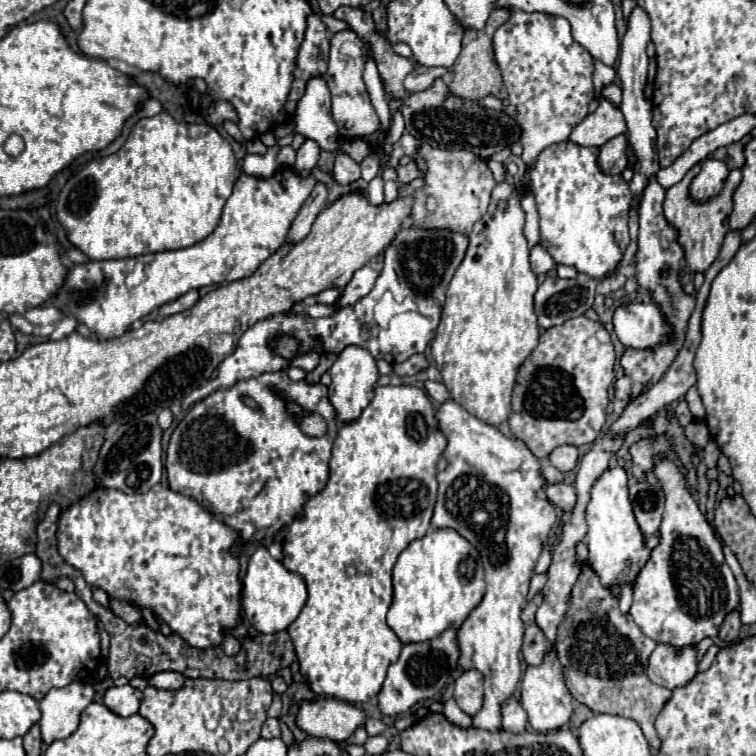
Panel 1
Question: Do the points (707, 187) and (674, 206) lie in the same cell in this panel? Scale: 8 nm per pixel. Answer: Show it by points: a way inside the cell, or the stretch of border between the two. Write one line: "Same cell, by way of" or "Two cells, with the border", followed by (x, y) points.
Two cells, with the border (695, 173), (689, 187), (689, 197), (695, 203), (706, 203), (721, 193), (730, 170)

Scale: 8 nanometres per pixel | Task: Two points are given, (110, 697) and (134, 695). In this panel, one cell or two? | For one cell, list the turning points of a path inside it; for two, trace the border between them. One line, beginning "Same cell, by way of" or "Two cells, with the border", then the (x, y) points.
Same cell, by way of (123, 694)

